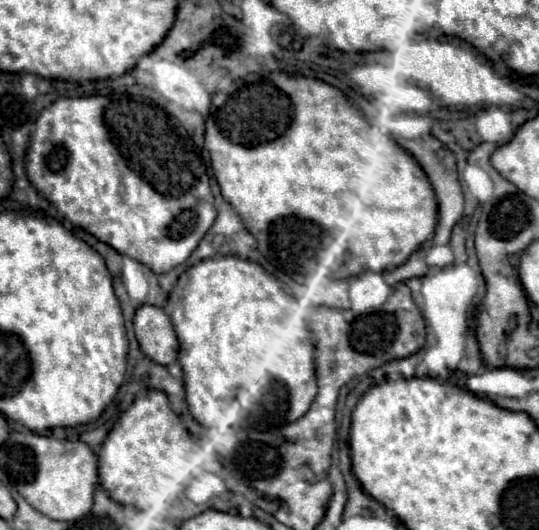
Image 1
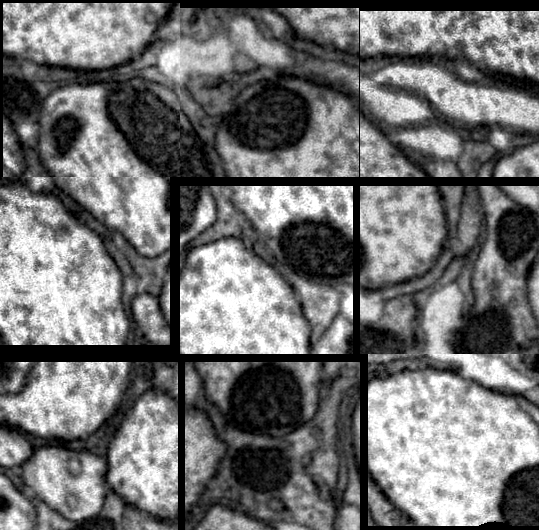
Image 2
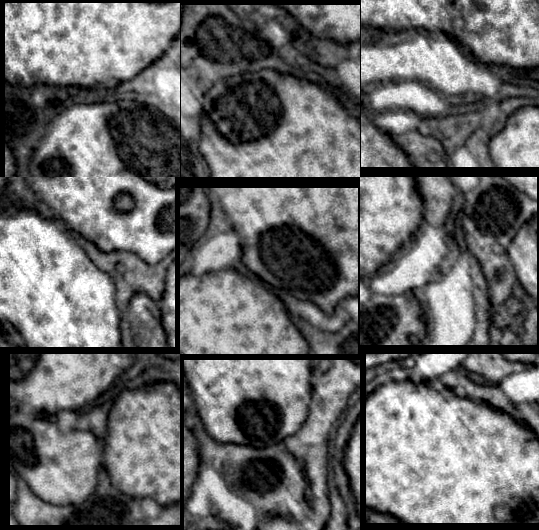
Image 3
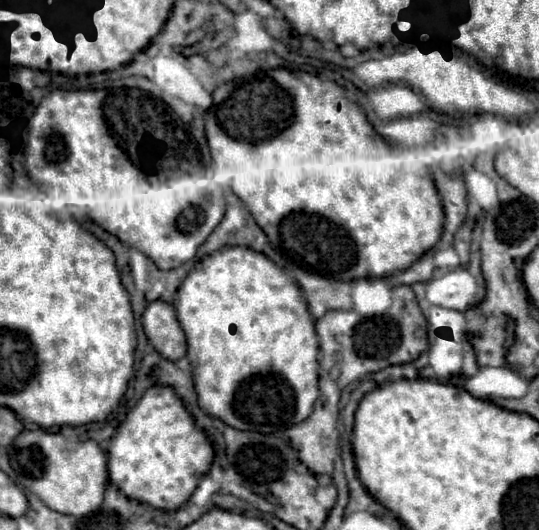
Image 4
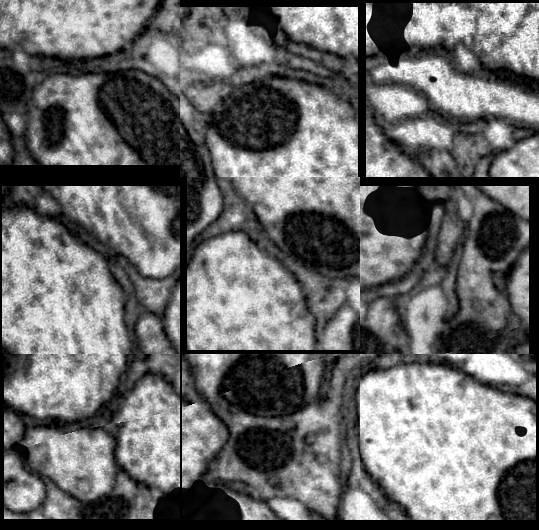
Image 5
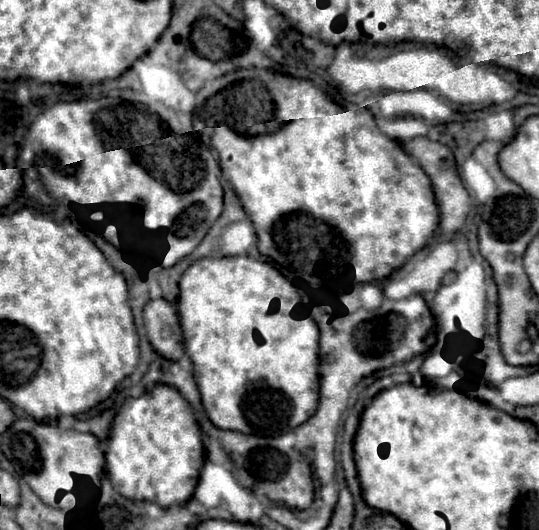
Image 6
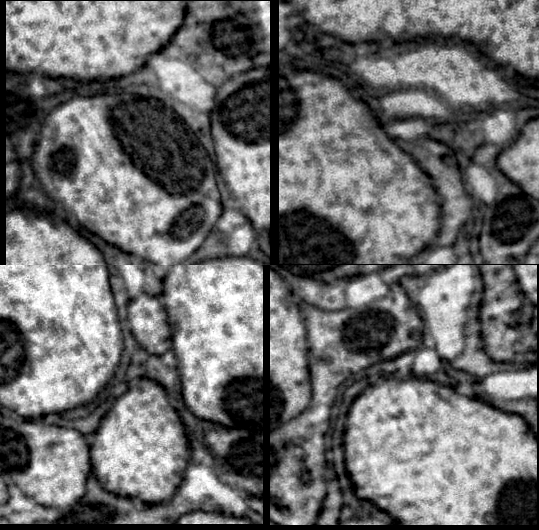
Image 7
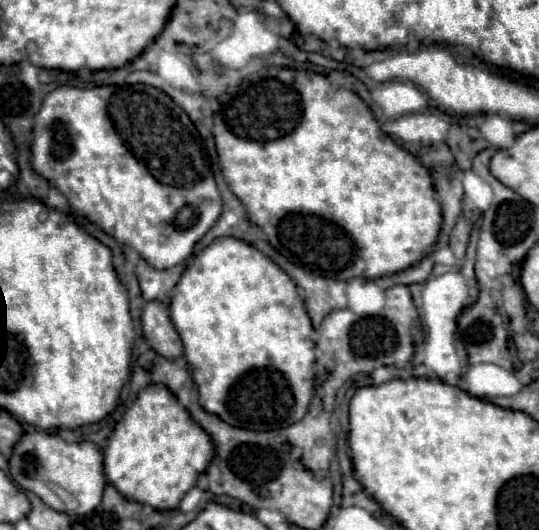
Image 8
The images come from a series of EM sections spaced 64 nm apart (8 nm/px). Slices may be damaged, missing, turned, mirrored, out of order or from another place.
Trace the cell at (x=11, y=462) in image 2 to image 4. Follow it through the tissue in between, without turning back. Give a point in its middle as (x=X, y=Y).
(x=0, y=425)

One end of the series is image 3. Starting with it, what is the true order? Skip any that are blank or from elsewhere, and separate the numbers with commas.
3, 6, 7, 1, 4, 8, 5, 2

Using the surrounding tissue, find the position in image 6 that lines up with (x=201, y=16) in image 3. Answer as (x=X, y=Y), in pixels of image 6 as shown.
(x=190, y=14)

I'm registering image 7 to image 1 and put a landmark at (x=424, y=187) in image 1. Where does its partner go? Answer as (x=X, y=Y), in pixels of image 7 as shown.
(x=431, y=189)

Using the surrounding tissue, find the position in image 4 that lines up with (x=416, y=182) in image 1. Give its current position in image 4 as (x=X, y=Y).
(x=419, y=185)

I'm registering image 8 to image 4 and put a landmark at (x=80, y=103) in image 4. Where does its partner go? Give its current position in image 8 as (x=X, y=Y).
(x=85, y=103)

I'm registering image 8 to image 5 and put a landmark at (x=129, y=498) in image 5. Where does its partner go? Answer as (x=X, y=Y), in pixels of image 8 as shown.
(x=119, y=512)

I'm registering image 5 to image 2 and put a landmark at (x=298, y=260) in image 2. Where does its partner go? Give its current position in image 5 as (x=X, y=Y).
(x=305, y=250)

